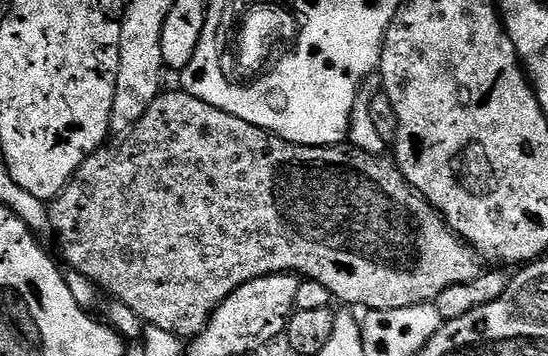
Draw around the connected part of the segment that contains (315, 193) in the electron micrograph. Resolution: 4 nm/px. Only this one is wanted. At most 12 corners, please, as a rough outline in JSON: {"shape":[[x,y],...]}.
{"shape":[[159,92],[49,202],[193,339],[269,273],[434,303],[480,258],[389,156]]}

